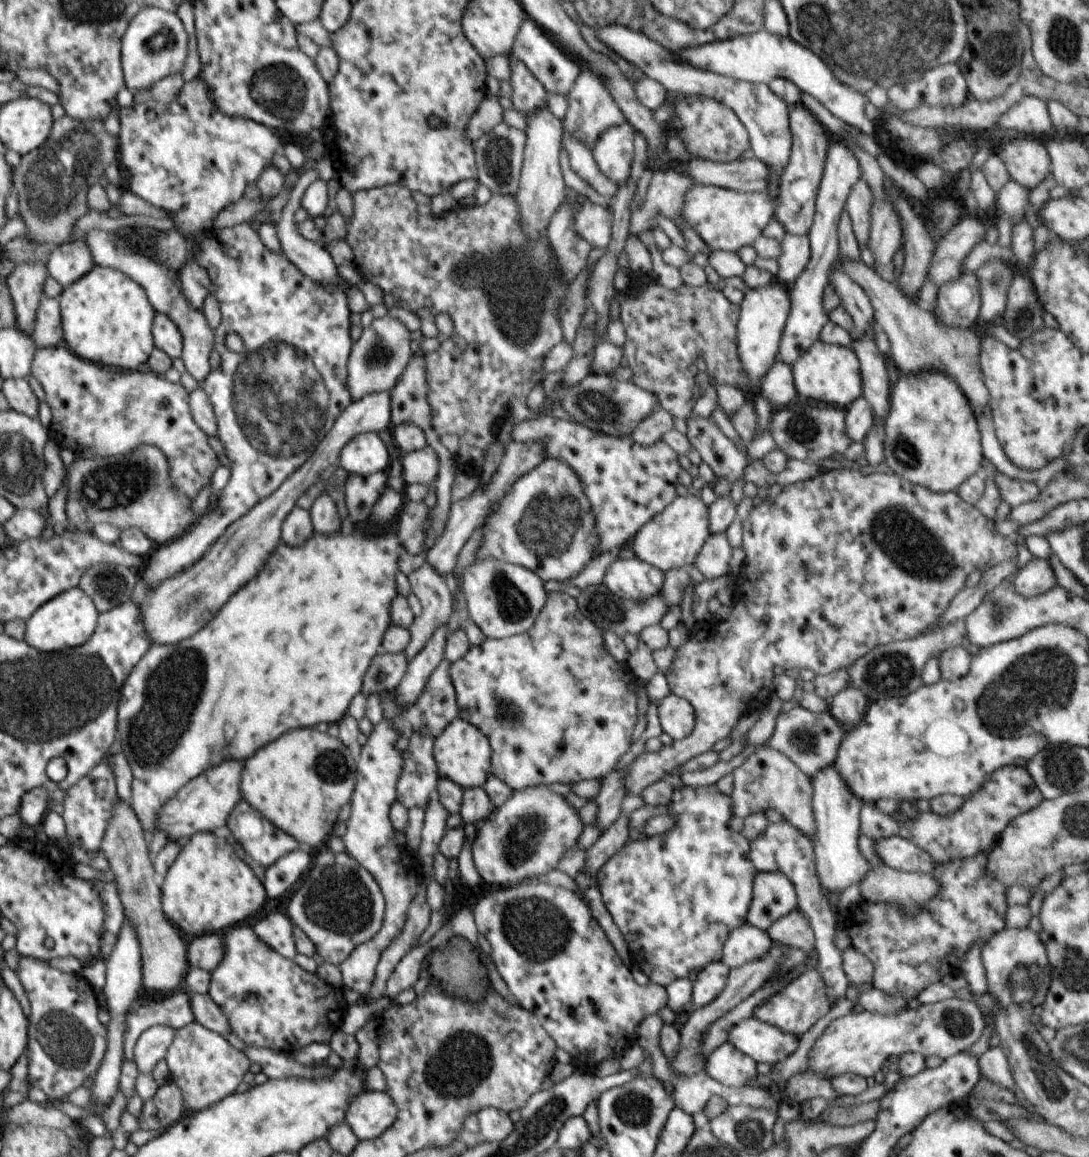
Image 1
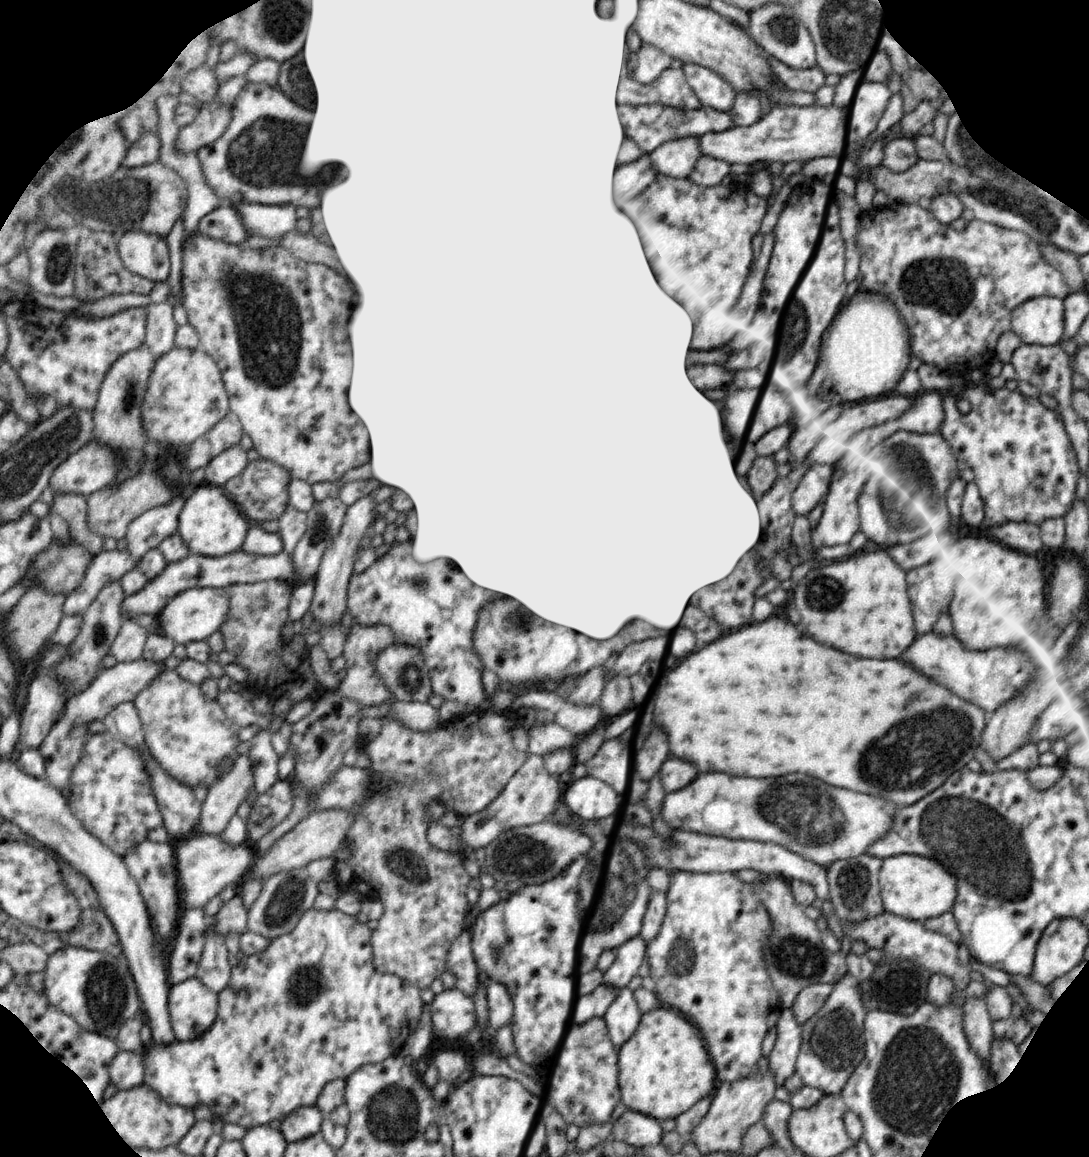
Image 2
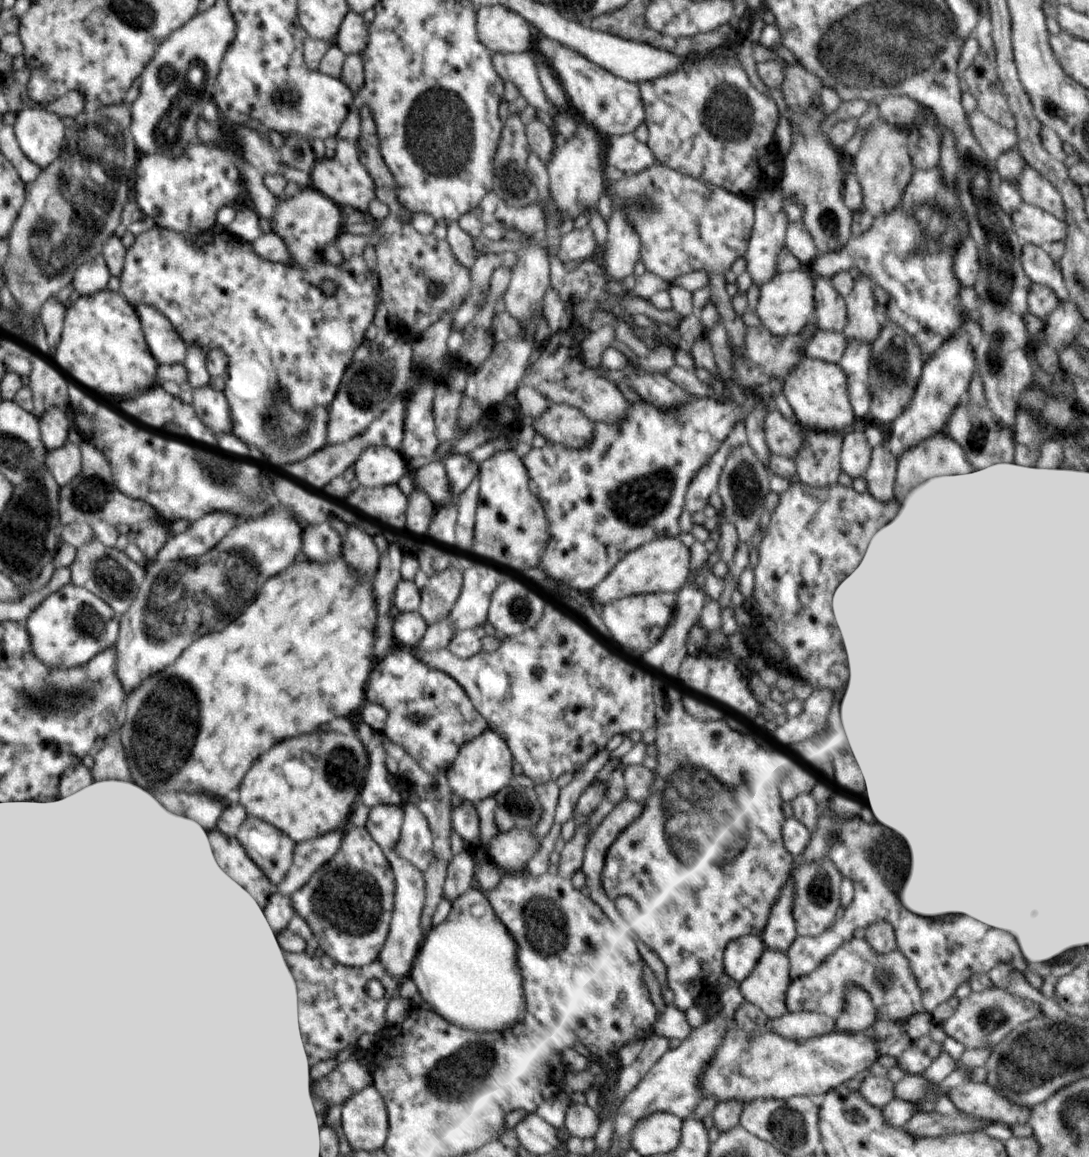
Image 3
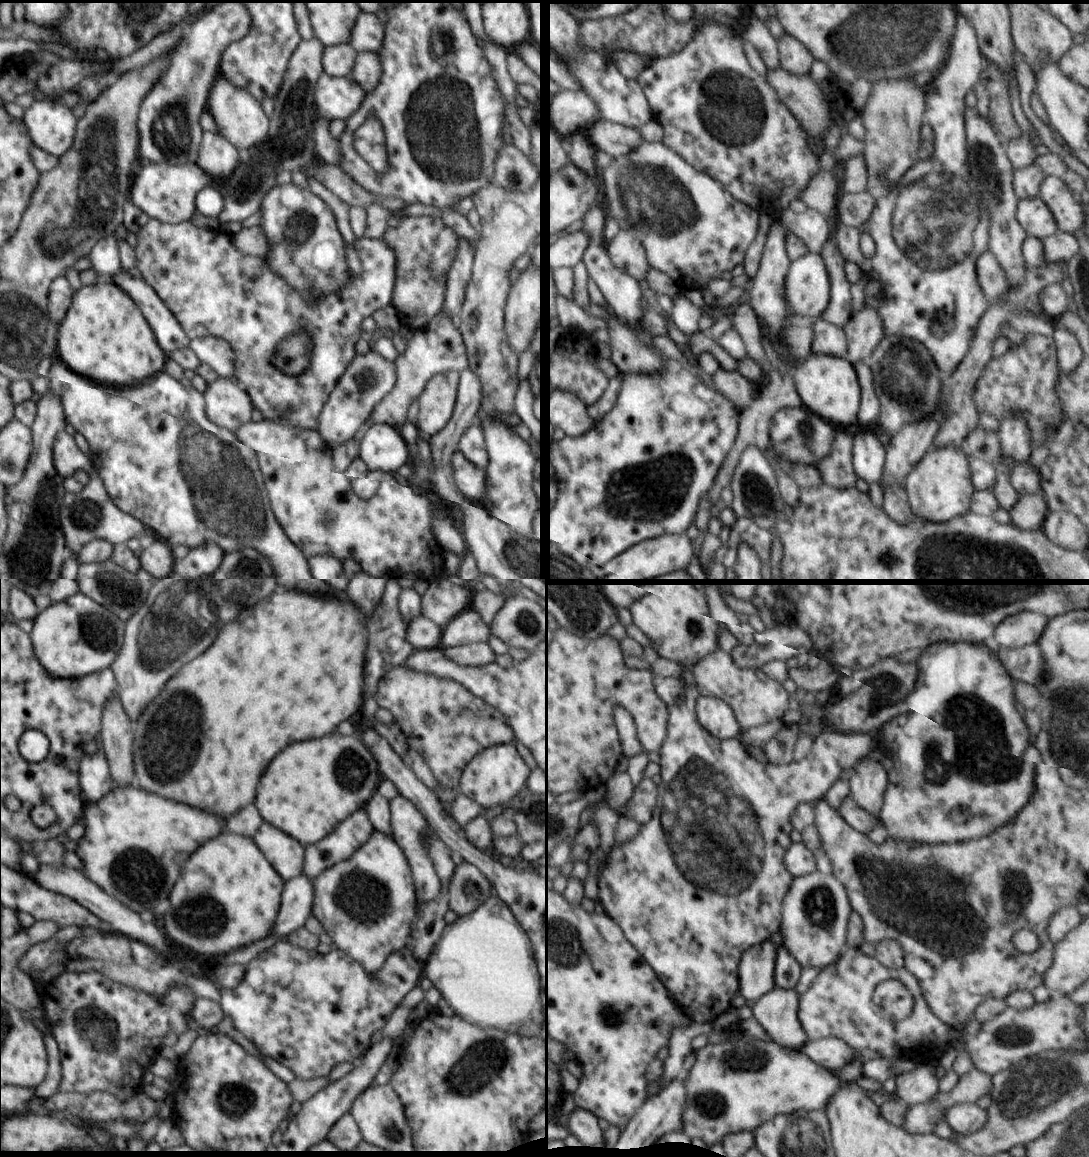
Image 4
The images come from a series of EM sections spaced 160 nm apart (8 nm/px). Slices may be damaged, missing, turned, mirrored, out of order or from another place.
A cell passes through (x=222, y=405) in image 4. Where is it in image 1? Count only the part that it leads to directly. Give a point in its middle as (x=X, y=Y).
(x=165, y=292)

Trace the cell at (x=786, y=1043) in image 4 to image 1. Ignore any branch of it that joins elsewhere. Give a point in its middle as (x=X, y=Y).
(x=746, y=944)

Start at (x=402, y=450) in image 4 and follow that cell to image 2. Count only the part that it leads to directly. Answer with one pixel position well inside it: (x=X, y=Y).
(x=590, y=797)

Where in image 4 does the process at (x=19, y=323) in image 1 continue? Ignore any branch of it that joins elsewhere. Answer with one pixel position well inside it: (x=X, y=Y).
(x=34, y=552)

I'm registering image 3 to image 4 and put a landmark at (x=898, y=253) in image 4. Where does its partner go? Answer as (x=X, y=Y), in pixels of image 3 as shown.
(x=895, y=259)

